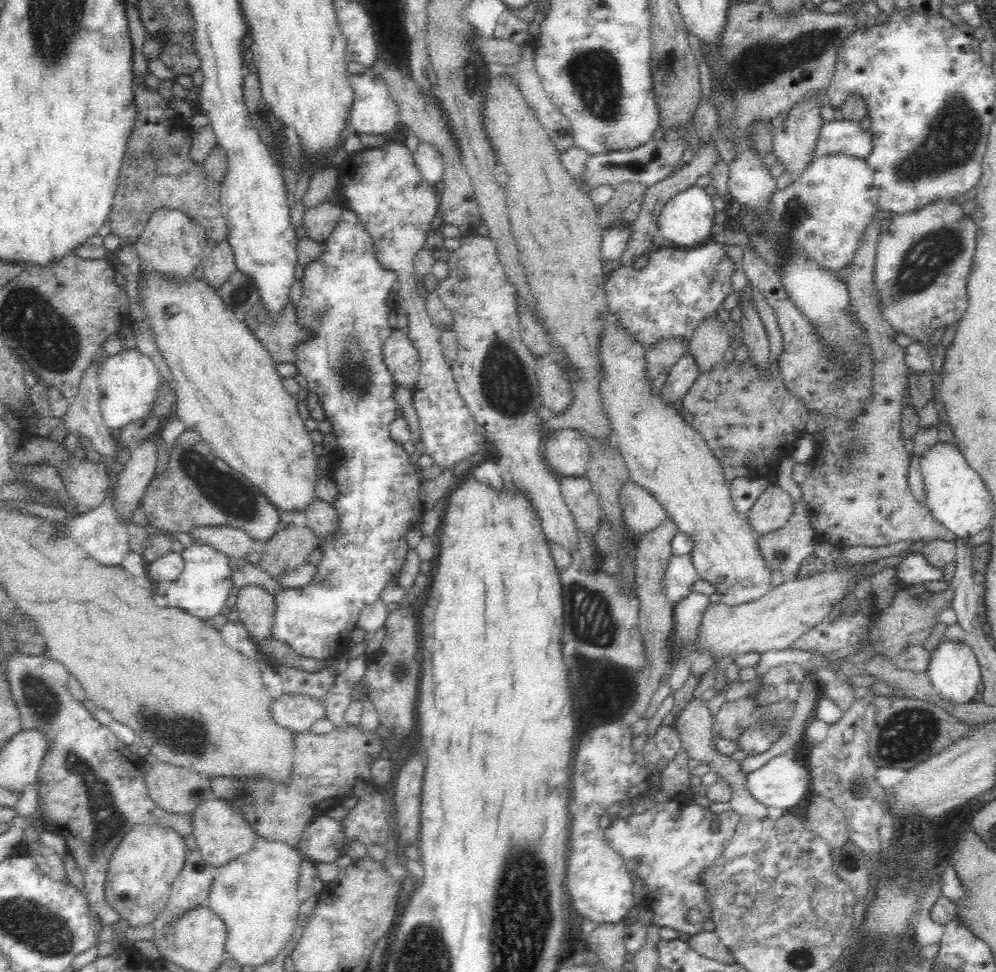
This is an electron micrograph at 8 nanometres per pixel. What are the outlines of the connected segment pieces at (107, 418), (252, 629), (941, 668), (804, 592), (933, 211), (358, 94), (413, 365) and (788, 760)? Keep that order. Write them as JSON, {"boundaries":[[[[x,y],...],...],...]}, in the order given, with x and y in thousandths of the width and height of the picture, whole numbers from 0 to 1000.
{"boundaries":[[[[130,358],[102,369],[98,393],[101,427],[106,438],[112,442],[137,434],[152,422],[158,409],[162,388],[157,374],[149,365],[141,363],[139,358]]],[[[245,603],[238,613],[238,630],[251,658],[259,660],[273,656],[276,635],[276,614],[261,603]]],[[[948,654],[935,671],[930,692],[934,697],[934,703],[942,709],[945,716],[958,724],[975,723],[976,718],[982,712],[984,704],[984,686],[980,674],[967,660],[956,659]]],[[[833,582],[829,583],[825,591],[813,593],[813,595],[805,595],[805,597],[791,596],[784,603],[779,603],[773,607],[767,615],[757,619],[749,619],[745,622],[730,623],[727,620],[713,621],[705,633],[705,638],[702,643],[702,650],[698,665],[700,665],[699,673],[713,673],[717,681],[726,679],[730,675],[739,675],[753,671],[766,673],[771,670],[782,670],[795,667],[797,660],[805,655],[811,648],[814,648],[818,643],[826,640],[827,636],[833,634],[838,626],[841,627],[843,617],[856,605],[863,597],[864,593],[873,593],[877,584],[867,584],[864,588],[857,588],[851,584],[839,584],[833,586]]],[[[940,207],[914,220],[897,221],[894,233],[886,239],[878,270],[878,297],[882,301],[884,324],[900,342],[918,348],[922,353],[934,350],[944,336],[962,332],[970,321],[970,286],[975,279],[980,255],[981,233],[971,224],[964,207]]],[[[378,74],[350,75],[355,93],[355,107],[349,121],[349,132],[359,140],[392,138],[400,128],[399,108],[388,84]]],[[[397,337],[392,342],[392,346],[384,354],[384,367],[386,367],[388,380],[399,396],[416,399],[423,376],[420,361],[412,353],[408,341]]],[[[787,774],[775,779],[769,786],[749,796],[749,812],[753,818],[767,829],[790,832],[799,829],[807,821],[813,807],[811,791],[804,788],[795,774]]]]}

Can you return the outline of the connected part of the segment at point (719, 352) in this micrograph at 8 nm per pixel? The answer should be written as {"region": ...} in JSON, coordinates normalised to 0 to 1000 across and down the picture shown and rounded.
{"region":[[[717,325],[705,330],[692,350],[691,364],[697,367],[702,385],[713,385],[727,368],[732,343],[729,334]]]}

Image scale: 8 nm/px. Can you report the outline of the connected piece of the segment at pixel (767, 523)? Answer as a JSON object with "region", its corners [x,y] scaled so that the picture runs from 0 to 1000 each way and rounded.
{"region":[[[772,498],[753,521],[749,531],[760,550],[770,550],[786,543],[795,529],[797,514],[781,498]]]}

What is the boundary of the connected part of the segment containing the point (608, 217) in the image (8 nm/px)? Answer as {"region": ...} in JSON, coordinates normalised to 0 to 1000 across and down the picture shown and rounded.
{"region":[[[624,187],[616,194],[616,200],[612,207],[605,213],[600,214],[600,229],[608,238],[616,225],[619,224],[630,212],[647,202],[651,191],[644,187]]]}

